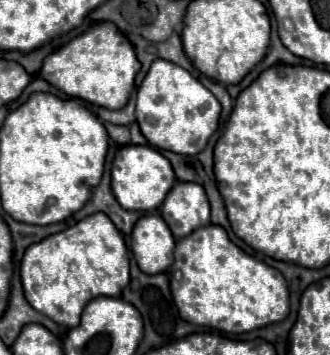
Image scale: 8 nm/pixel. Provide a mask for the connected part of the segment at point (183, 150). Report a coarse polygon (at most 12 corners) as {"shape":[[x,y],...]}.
{"shape":[[154,60],[136,94],[150,146],[198,154],[220,104],[182,66]]}

